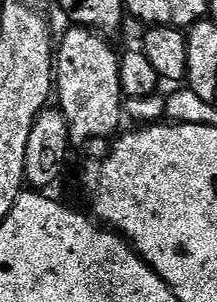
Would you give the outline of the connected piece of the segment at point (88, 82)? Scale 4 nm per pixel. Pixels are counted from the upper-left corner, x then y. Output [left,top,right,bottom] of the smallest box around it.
[53,26,125,146]

